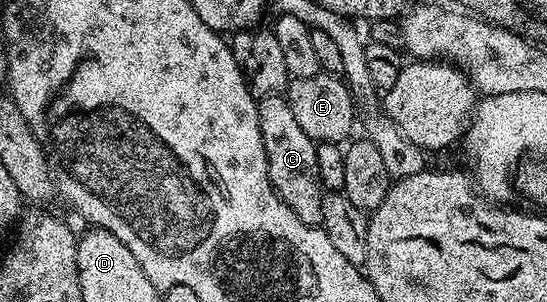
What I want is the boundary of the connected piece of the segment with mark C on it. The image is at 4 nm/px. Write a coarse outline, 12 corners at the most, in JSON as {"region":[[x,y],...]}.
{"region":[[288,97],[257,98],[267,172],[308,226],[321,226],[318,143]]}

